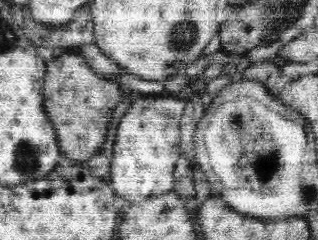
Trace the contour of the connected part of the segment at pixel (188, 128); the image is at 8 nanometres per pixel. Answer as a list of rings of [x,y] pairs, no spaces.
[[[194,93],[187,100],[187,105],[181,115],[180,121],[180,146],[182,149],[183,157],[193,161],[195,159],[195,150],[193,145],[193,135],[195,135],[195,127],[201,121],[201,117],[205,114],[206,109],[203,108],[201,103],[201,96]]]

